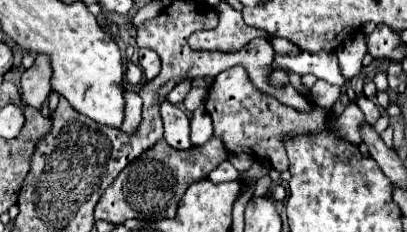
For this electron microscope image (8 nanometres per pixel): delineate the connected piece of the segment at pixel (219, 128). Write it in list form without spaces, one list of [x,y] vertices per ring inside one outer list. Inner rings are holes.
[[[232,67],[216,75],[214,83],[208,89],[206,109],[214,121],[214,135],[224,139],[224,145],[232,153],[252,153],[256,159],[266,161],[276,171],[288,169],[288,157],[284,141],[298,135],[308,135],[324,129],[326,111],[312,103],[310,113],[300,113],[294,107],[280,103],[276,97],[256,91],[244,67]]]

